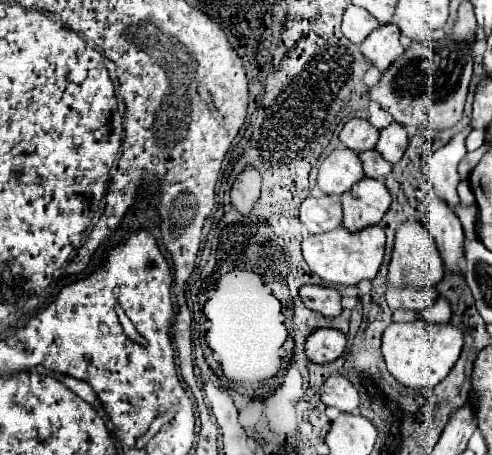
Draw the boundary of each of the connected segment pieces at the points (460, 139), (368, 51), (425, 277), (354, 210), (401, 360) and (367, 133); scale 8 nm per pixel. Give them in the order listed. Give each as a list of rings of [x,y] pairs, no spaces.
[[[468,123],[444,147],[436,149],[434,155],[430,157],[428,165],[426,165],[426,175],[434,183],[436,195],[440,199],[446,199],[446,203],[450,203],[450,207],[454,207],[454,211],[456,211],[456,215],[460,215],[460,219],[466,219],[470,213],[474,213],[472,209],[460,207],[460,199],[458,199],[458,193],[456,193],[456,187],[462,179],[460,173],[458,173],[458,165],[460,165],[462,157],[466,155],[464,141],[466,141],[466,137],[472,129],[472,125]]]
[[[386,23],[374,29],[366,41],[362,41],[360,51],[370,59],[382,73],[394,59],[404,51],[404,37],[396,23]]]
[[[416,219],[400,223],[396,229],[396,239],[392,249],[388,283],[396,287],[434,287],[442,279],[442,273],[444,273],[442,257],[432,241],[432,235],[426,231],[426,227]]]
[[[364,177],[340,195],[344,207],[344,227],[348,231],[360,231],[366,225],[376,225],[390,207],[390,193],[382,181]]]
[[[424,319],[410,323],[392,323],[382,335],[382,353],[388,371],[406,387],[436,387],[460,357],[464,333],[452,325],[430,325]]]
[[[350,119],[340,131],[340,141],[352,151],[374,149],[378,141],[378,129],[374,129],[366,119]]]

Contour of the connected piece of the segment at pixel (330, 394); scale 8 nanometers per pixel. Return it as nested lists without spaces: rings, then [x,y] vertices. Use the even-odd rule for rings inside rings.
[[[330,375],[320,387],[320,395],[324,405],[332,405],[344,413],[358,413],[360,397],[356,387],[342,375]]]

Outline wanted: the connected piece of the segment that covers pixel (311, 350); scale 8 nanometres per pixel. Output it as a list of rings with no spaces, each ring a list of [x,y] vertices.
[[[316,329],[306,339],[306,357],[312,363],[330,363],[346,349],[346,335],[338,329]]]

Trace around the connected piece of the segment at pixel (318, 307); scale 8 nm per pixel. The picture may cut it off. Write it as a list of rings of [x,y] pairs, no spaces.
[[[304,285],[300,289],[300,299],[302,303],[328,317],[336,317],[342,313],[342,295],[334,287],[324,287],[324,285]]]

